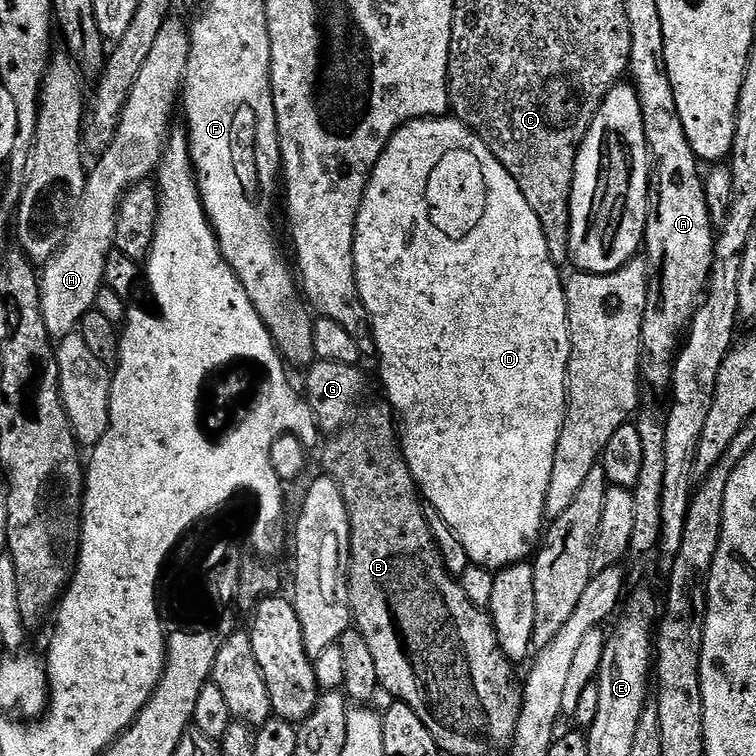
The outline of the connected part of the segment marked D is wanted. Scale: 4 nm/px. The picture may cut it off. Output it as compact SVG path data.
M451 114L411 120L392 135L392 141L386 146L382 158L378 158L368 180L368 189L356 219L354 266L358 294L368 311L372 339L376 342L380 380L384 383L390 408L392 403L400 449L421 497L427 507L442 514L446 526L450 526L458 542L462 542L471 563L480 568L499 570L527 561L541 543L546 528L546 490L550 487L554 450L564 425L564 411L568 408L568 359L572 349L564 297L565 281L562 276L560 280L561 269L552 263L546 250L546 234L542 234L538 214L530 210L530 202L526 202L522 190L518 190L518 182L514 182L502 162L494 158L483 138L471 132L462 121Z

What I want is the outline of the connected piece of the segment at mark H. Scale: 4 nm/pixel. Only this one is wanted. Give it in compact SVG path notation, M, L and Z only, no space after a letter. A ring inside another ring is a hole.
M169 18L158 30L158 39L154 41L154 47L150 49L150 55L146 57L142 71L138 74L138 82L134 82L134 90L130 90L130 98L126 98L126 106L120 115L118 130L110 142L110 146L91 165L84 181L82 198L72 213L72 219L68 225L68 233L64 235L64 241L60 243L60 249L49 258L39 273L40 278L40 309L44 315L44 322L49 336L63 338L73 335L77 331L80 319L96 306L98 290L104 287L104 271L106 270L106 258L116 243L116 211L120 208L120 201L124 199L124 193L134 184L149 179L148 175L155 173L160 167L160 158L164 155L166 141L169 139L168 115L177 111L178 101L182 96L184 87L184 75L190 58L190 31L187 23Z

